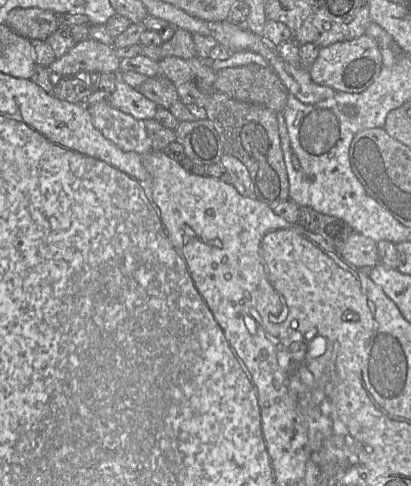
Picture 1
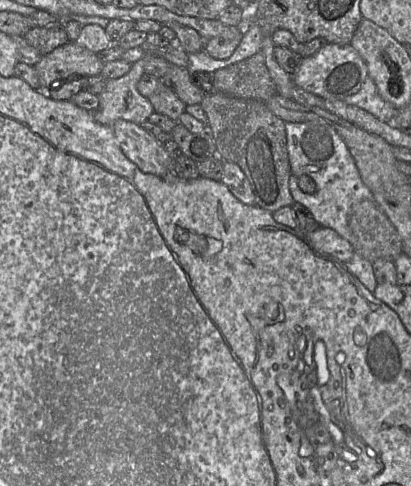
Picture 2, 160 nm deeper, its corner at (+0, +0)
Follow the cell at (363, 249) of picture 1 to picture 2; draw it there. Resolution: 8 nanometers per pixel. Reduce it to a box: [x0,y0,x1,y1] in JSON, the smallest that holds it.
[306,227,355,263]

